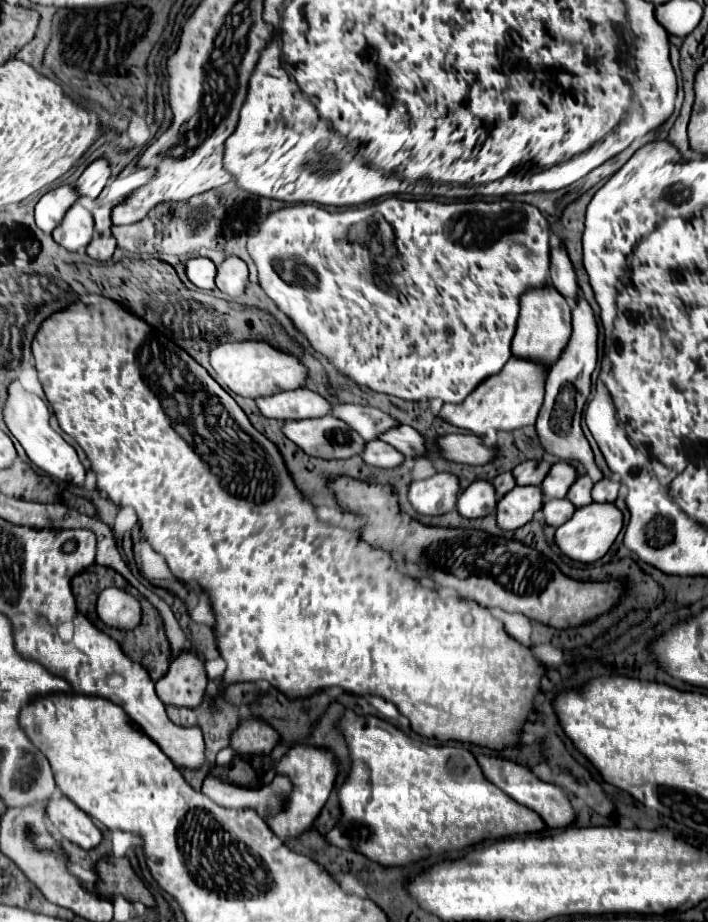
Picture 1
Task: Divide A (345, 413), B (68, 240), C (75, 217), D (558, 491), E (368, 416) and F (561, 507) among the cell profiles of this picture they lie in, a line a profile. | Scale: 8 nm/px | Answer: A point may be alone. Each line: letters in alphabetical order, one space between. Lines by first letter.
A E
B C
D
F

